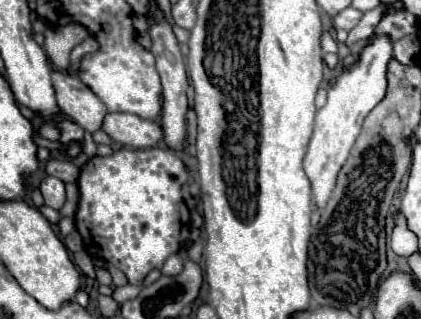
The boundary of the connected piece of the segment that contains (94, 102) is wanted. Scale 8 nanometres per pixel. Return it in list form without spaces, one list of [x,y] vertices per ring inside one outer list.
[[[53,71],[51,77],[59,109],[73,117],[85,131],[99,131],[103,127],[105,115],[109,113],[105,103],[75,73]]]

